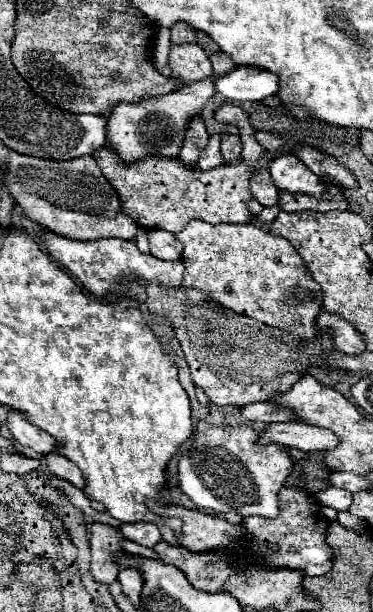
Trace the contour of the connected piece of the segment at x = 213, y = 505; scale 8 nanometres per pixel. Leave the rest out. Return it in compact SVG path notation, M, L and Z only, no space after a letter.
M199 421L193 443L189 449L181 453L177 473L179 473L179 489L193 501L199 509L211 509L215 513L231 513L237 511L241 517L261 515L263 517L263 495L277 495L283 487L285 479L293 469L293 461L289 457L289 449L269 443L259 443L259 431L251 425L211 425L207 421Z

